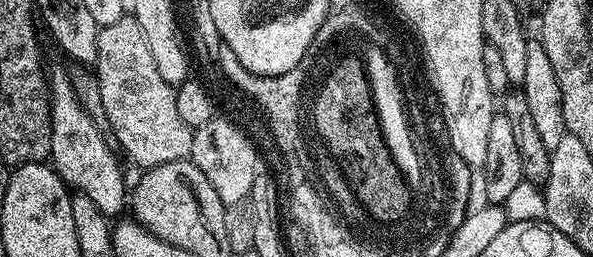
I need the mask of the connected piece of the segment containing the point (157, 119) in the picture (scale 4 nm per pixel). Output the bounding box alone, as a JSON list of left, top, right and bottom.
[94,16,193,168]

